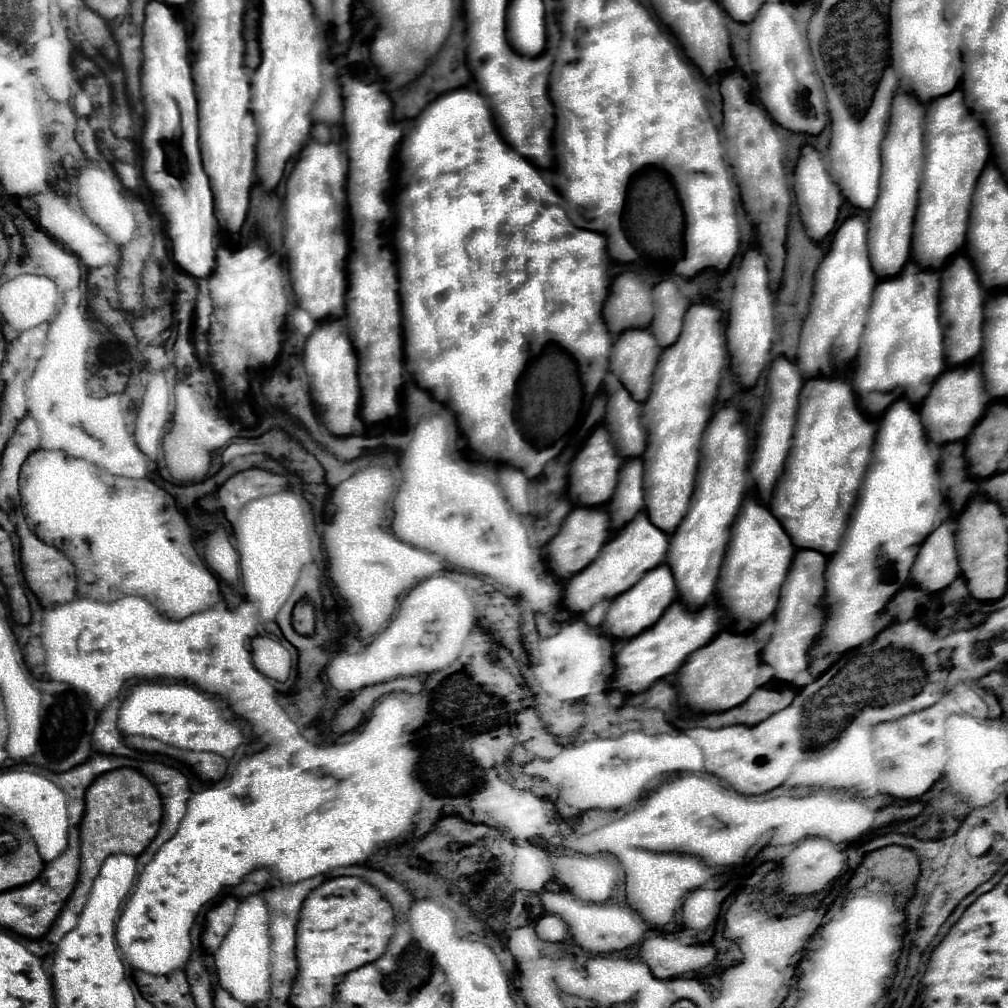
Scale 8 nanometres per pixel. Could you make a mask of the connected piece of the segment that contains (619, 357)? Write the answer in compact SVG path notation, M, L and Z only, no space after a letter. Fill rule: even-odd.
M647 329L623 331L615 341L609 365L635 401L645 401L659 355L661 347Z

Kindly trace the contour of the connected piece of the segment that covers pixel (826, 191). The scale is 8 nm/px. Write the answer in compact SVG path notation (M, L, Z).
M805 147L801 151L799 163L795 167L795 197L797 197L799 215L805 225L807 235L813 241L823 241L835 229L835 223L839 217L839 207L841 207L841 193L839 193L837 185L833 185L823 157L813 147Z

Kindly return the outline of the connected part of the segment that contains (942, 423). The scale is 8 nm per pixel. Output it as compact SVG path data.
M975 363L957 369L947 369L935 381L929 397L925 397L925 401L919 405L919 415L921 415L921 423L925 425L927 441L935 445L943 445L943 443L965 439L979 423L979 419L985 415L987 403L989 401L983 387L983 377Z

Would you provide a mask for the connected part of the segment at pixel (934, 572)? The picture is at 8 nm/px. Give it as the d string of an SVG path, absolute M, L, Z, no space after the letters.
M947 521L925 539L925 545L921 545L911 569L911 583L917 589L937 593L959 577L955 529L955 521Z

